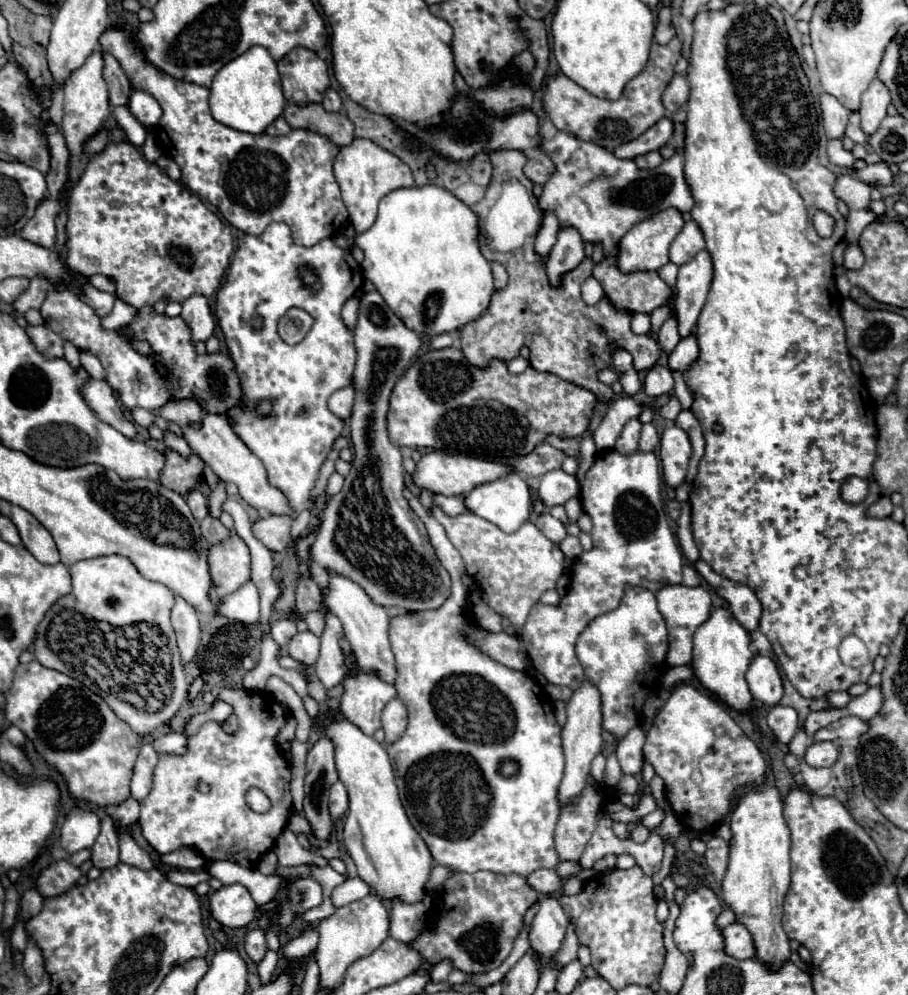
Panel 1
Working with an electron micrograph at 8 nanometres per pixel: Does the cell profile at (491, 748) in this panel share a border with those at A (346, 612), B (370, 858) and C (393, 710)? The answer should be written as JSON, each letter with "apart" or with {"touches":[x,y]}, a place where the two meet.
{"A":{"touches":[391,647]},"B":{"touches":[405,809]},"C":{"touches":[397,739]}}

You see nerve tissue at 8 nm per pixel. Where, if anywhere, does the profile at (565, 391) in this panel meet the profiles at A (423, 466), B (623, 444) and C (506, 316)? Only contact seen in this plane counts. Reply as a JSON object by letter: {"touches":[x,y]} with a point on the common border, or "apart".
{"A":{"touches":[467,454]},"B":"apart","C":{"touches":[565,380]}}

